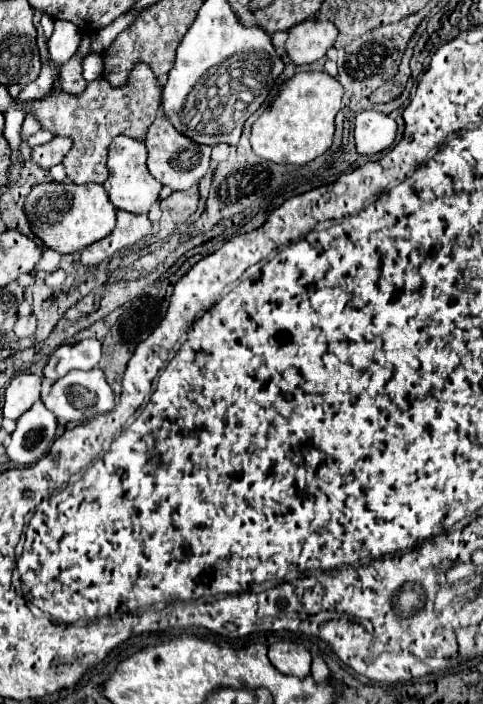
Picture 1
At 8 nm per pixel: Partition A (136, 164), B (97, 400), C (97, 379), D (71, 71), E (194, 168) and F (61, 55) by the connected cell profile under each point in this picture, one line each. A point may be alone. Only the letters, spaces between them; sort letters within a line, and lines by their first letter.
A
B C
D
E
F

